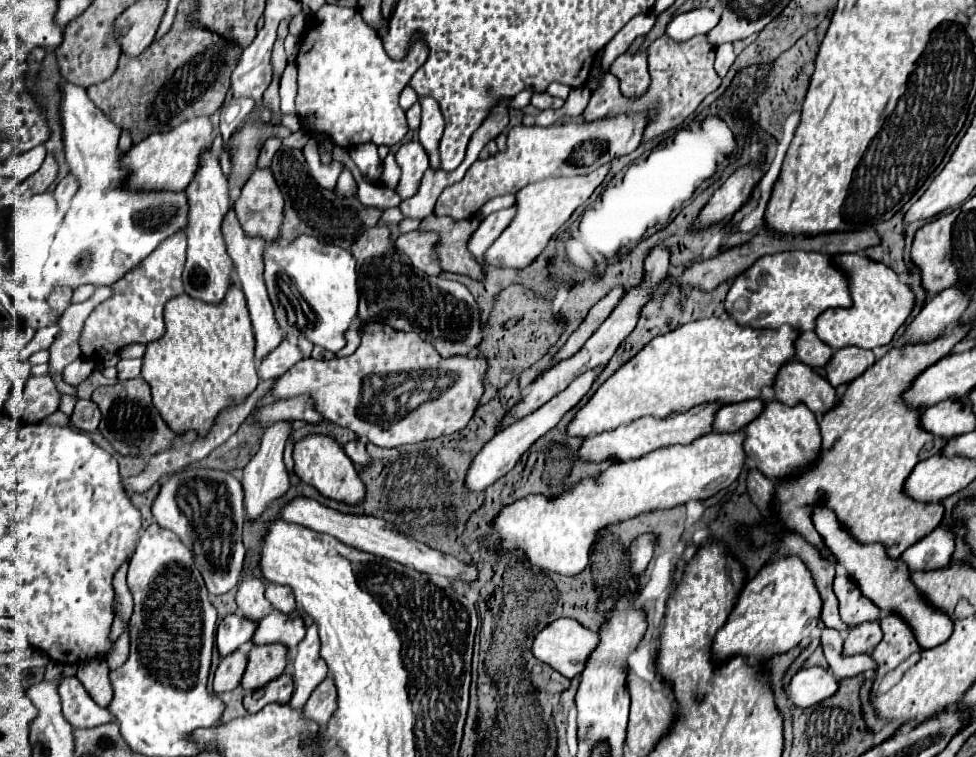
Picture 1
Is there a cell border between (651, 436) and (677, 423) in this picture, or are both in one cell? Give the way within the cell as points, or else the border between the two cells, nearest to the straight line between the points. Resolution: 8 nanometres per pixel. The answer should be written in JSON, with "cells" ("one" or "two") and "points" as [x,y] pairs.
{"cells":"one","points":[[663,428]]}

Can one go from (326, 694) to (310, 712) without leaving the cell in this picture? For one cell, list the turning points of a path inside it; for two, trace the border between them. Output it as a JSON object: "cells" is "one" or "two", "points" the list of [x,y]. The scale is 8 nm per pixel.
{"cells":"one","points":[[311,709]]}

